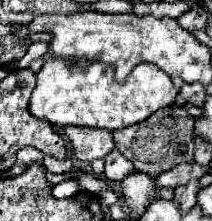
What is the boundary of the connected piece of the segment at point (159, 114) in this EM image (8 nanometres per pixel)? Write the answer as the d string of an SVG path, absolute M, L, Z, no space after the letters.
M170 105L166 109L158 109L154 115L150 115L138 125L112 131L112 137L116 149L134 165L136 171L154 177L164 169L172 169L178 163L194 163L194 135L190 131L192 125L194 117L188 115L186 109Z

